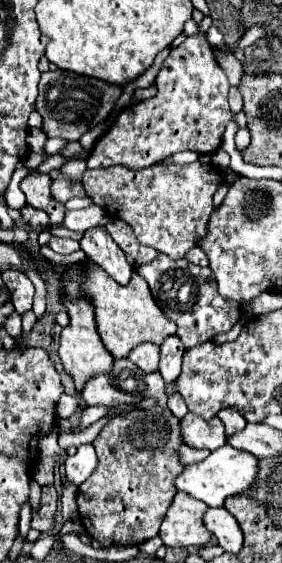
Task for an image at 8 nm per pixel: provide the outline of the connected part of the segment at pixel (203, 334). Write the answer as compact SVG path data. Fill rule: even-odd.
M158 254L156 260L138 266L136 272L148 282L152 298L160 310L178 324L176 334L186 350L212 340L218 332L228 332L240 320L240 306L220 296L210 268L200 268L186 258L172 260L166 254Z

